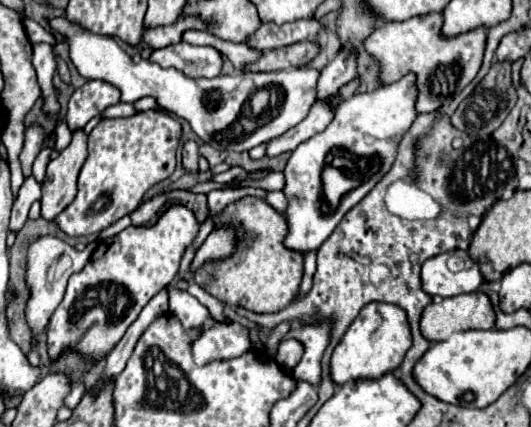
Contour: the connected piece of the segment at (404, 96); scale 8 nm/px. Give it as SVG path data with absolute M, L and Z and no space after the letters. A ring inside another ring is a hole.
M414 73L404 75L400 81L394 81L390 85L380 85L374 91L356 93L350 99L342 101L336 109L332 123L322 133L318 133L318 135L310 137L308 141L300 143L292 151L292 155L286 163L284 195L288 199L288 209L286 209L284 215L286 215L286 221L288 221L290 233L284 239L284 245L290 247L290 249L296 249L296 251L302 251L302 253L306 253L310 249L318 249L322 245L322 241L340 223L340 219L390 171L390 167L396 159L398 145L400 145L404 133L410 129L410 125L414 123L416 117L418 117L418 113L416 113L416 75ZM344 143L348 145L348 149L354 149L354 153L358 157L376 155L380 165L372 173L370 179L362 181L356 189L342 195L338 207L330 207L328 201L322 195L324 157L330 149L344 147Z

